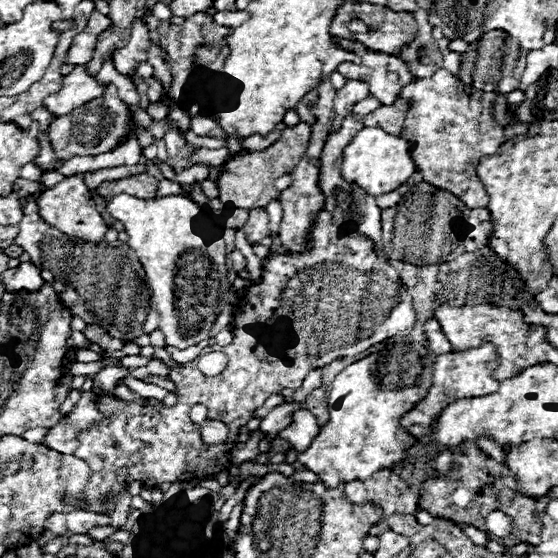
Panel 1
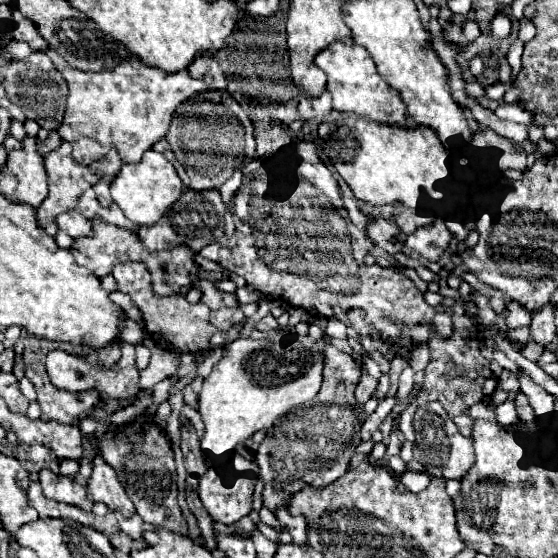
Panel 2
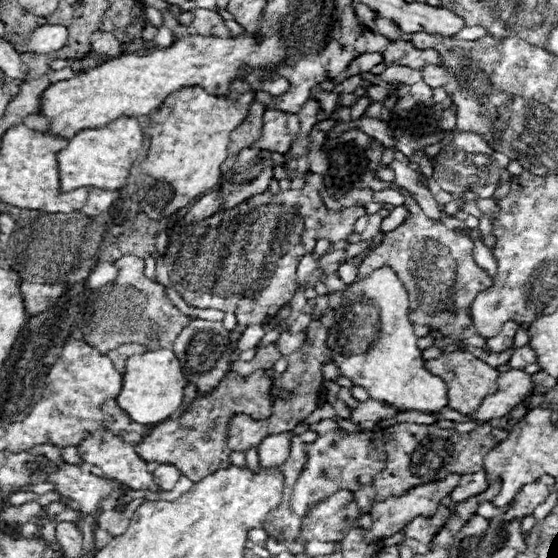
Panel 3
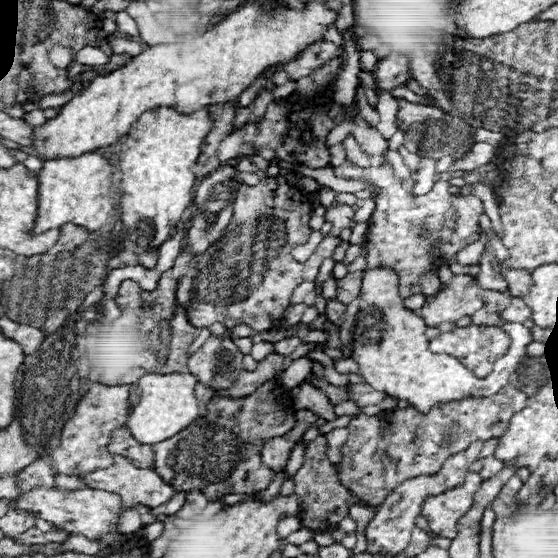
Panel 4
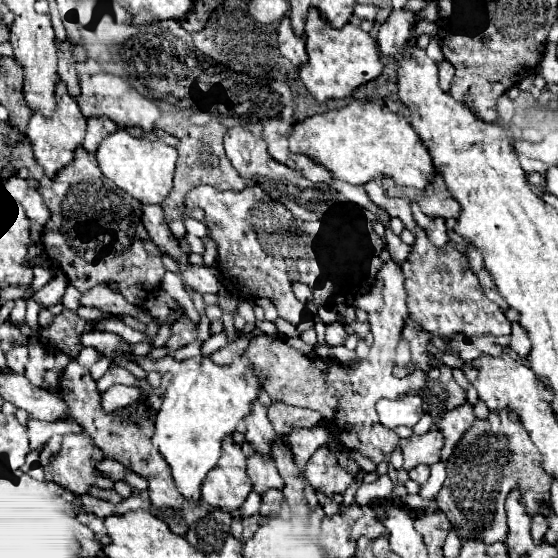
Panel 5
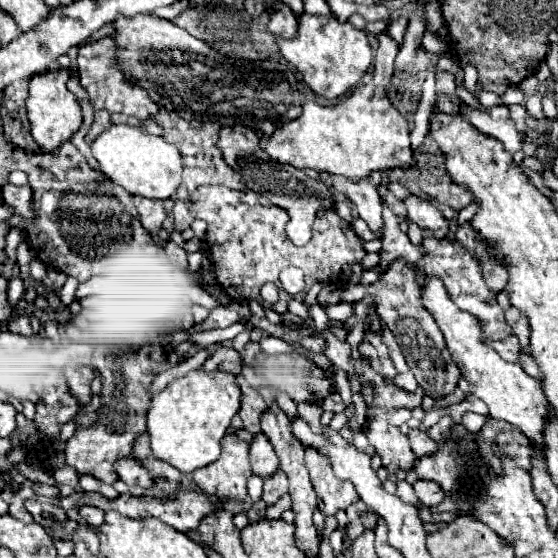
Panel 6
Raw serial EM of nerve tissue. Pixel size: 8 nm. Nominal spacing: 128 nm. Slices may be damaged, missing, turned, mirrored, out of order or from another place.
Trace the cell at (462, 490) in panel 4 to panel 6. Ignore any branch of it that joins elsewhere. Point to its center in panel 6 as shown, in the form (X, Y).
(127, 377)

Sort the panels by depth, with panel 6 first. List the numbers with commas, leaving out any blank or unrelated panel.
6, 5, 4, 3, 2, 1

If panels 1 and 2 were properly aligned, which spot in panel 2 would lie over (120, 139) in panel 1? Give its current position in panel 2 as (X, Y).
(157, 452)

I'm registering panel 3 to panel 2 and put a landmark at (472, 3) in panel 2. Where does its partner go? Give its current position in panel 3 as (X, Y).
(61, 23)

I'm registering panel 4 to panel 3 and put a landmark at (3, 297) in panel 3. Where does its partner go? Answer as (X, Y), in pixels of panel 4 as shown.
(10, 343)

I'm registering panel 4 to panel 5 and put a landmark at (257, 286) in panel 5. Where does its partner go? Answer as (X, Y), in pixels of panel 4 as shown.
(284, 302)

